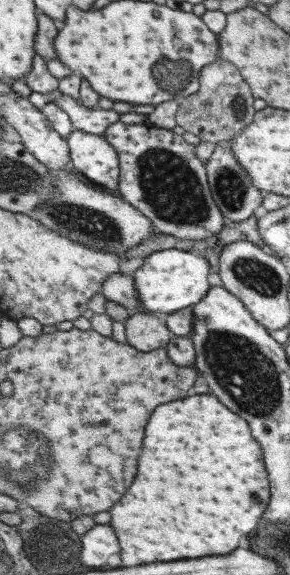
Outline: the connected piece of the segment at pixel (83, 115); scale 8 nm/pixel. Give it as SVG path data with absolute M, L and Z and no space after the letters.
M62 94L60 98L51 102L64 110L74 130L102 136L109 125L119 121L120 114L114 110L104 110L99 107L87 108L67 94Z

